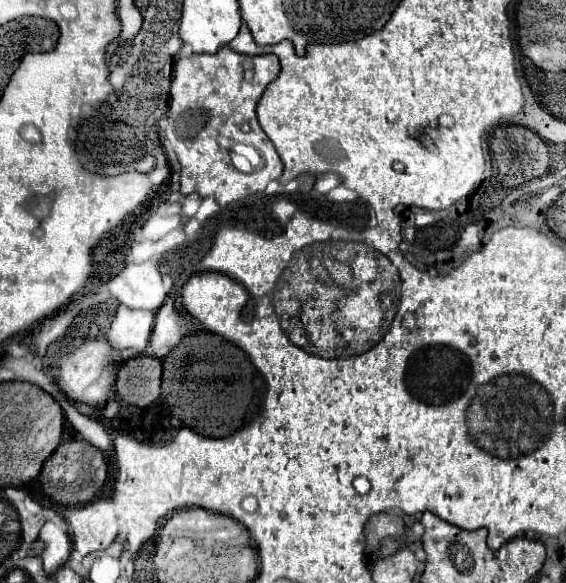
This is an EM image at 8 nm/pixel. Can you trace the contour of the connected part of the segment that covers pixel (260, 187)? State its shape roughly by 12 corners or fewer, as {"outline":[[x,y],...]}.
{"outline":[[276,55],[174,63],[182,195],[228,205],[282,159],[256,121]]}

